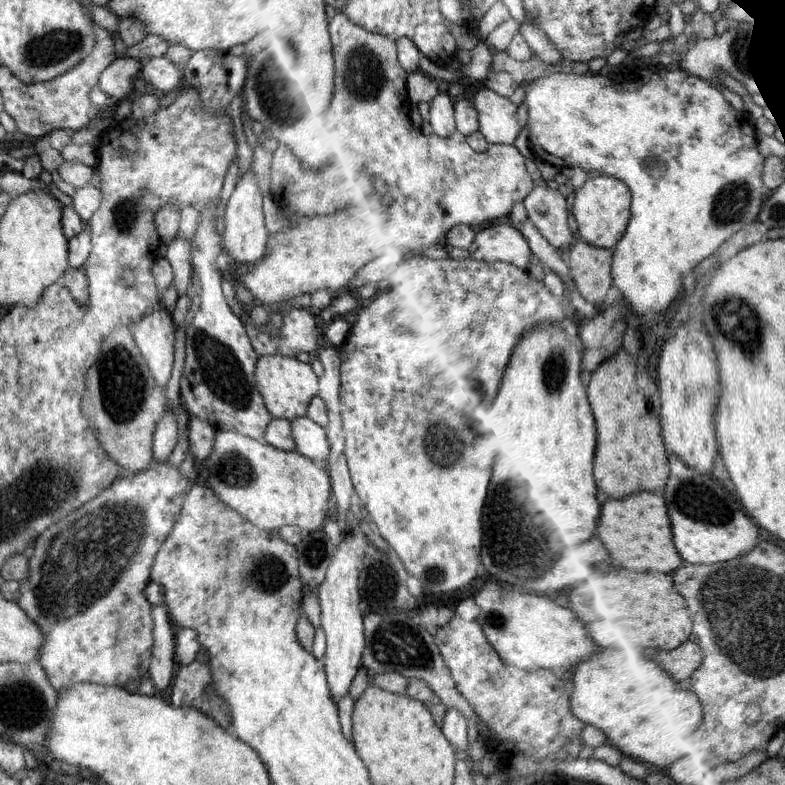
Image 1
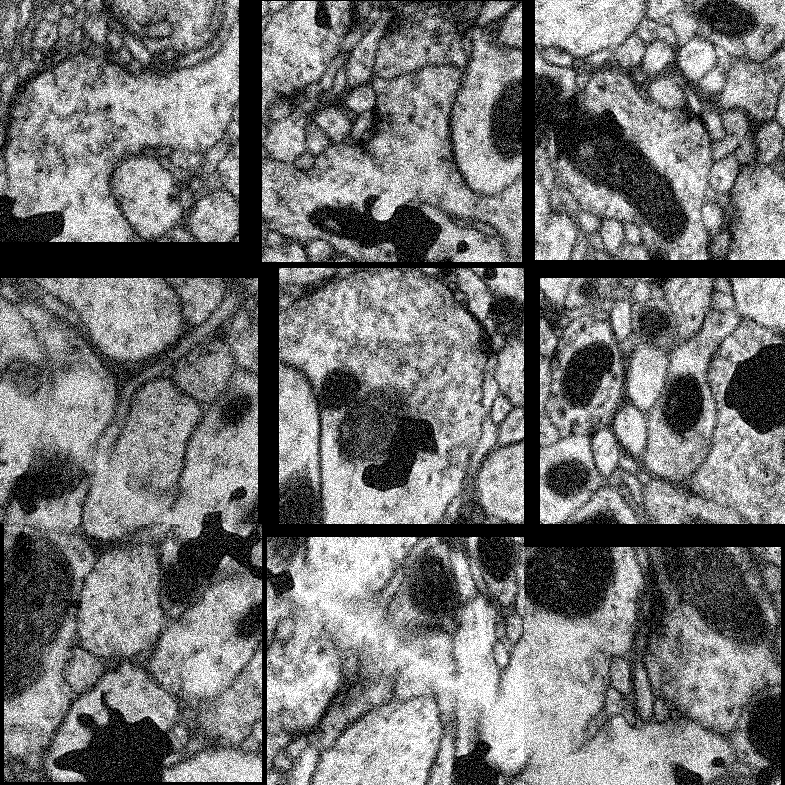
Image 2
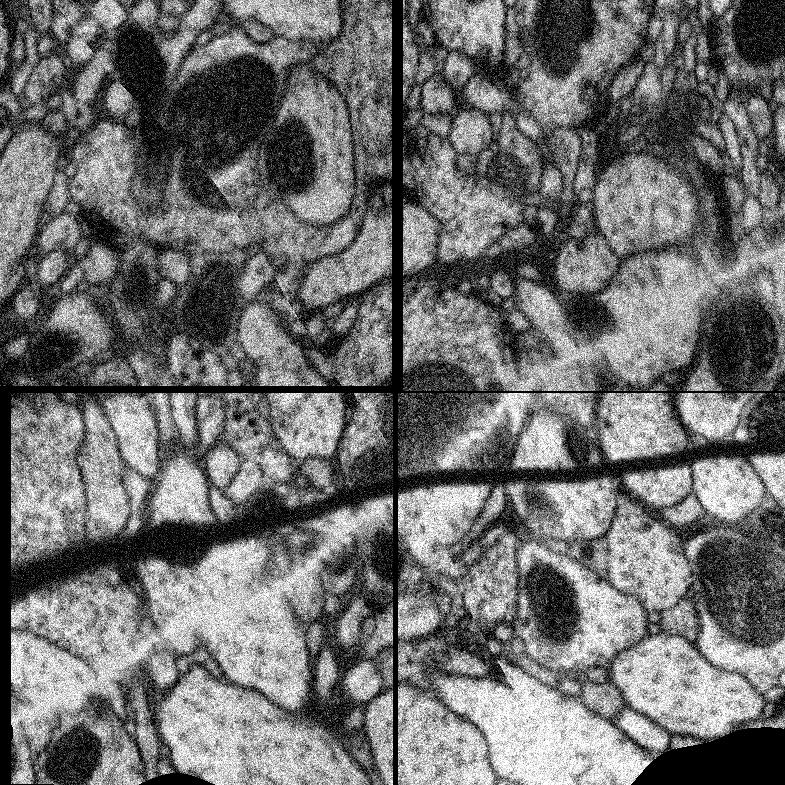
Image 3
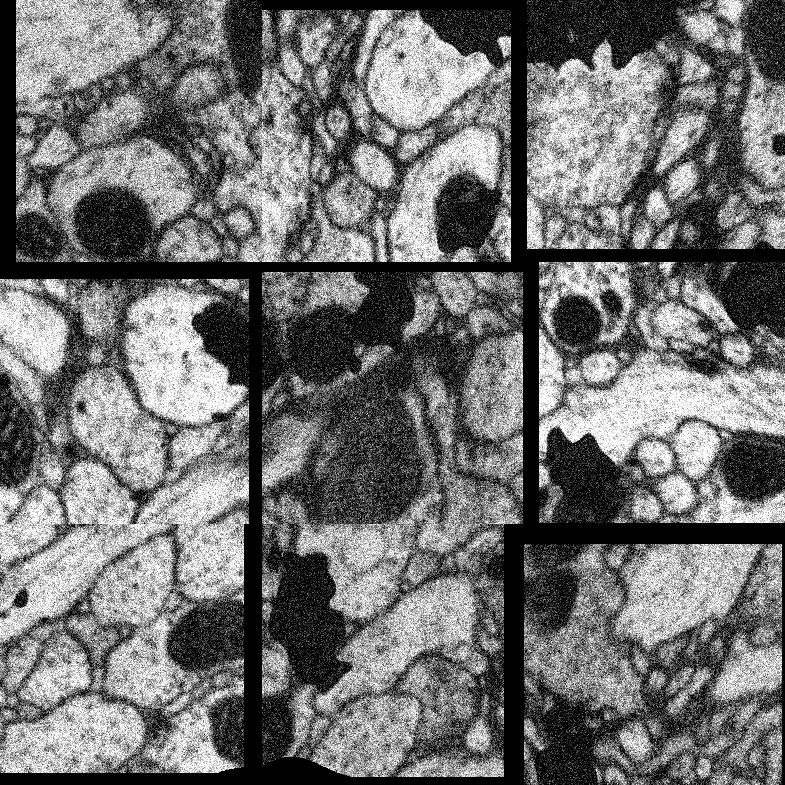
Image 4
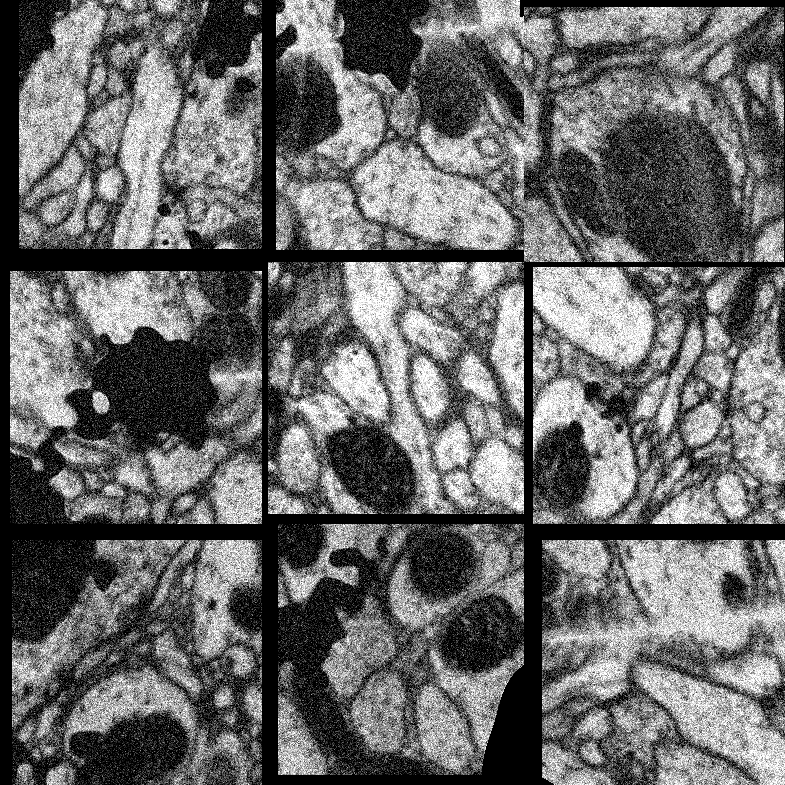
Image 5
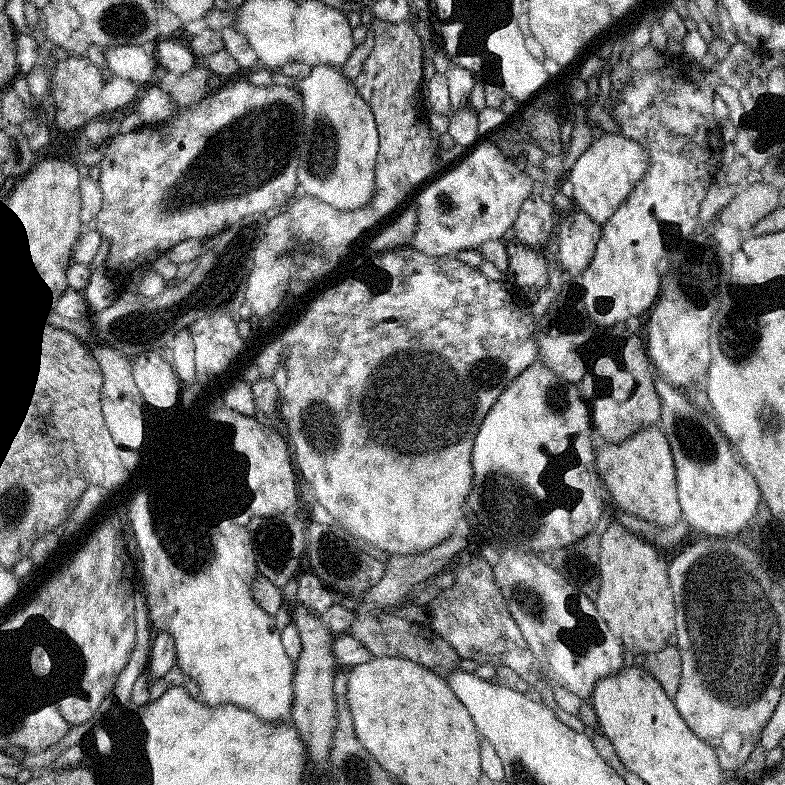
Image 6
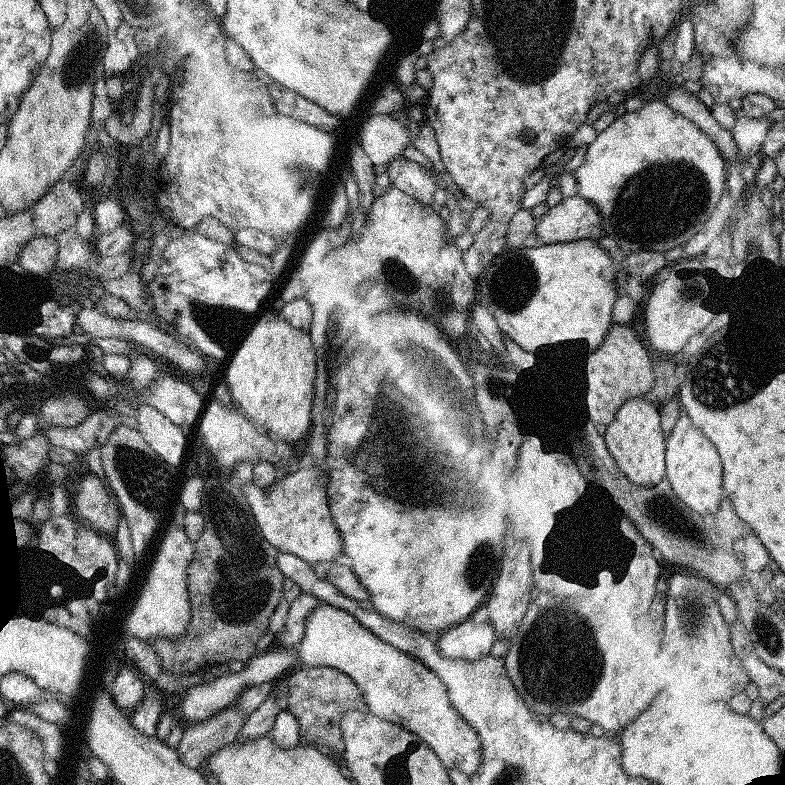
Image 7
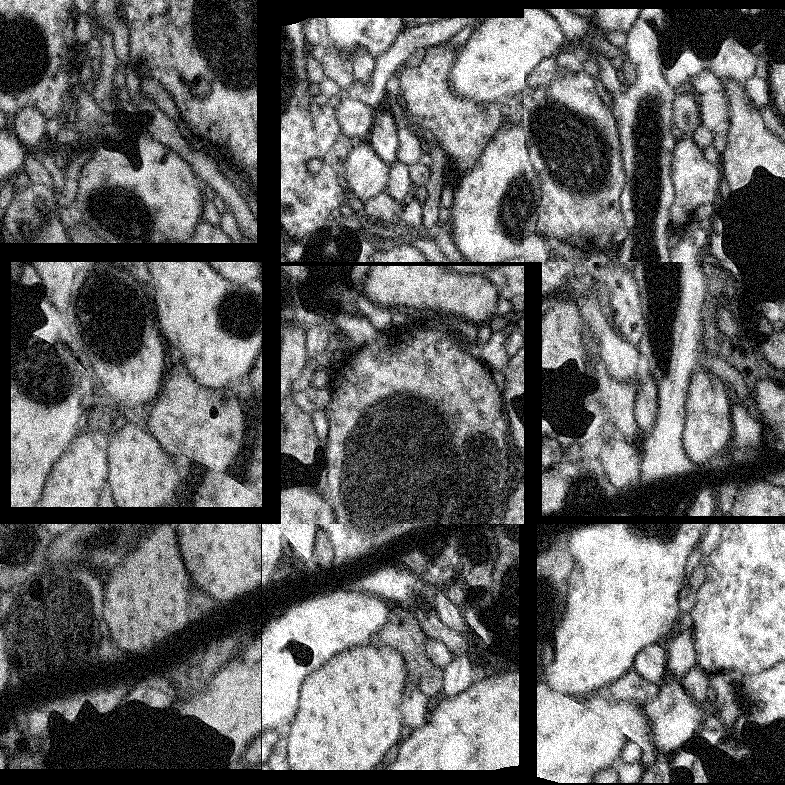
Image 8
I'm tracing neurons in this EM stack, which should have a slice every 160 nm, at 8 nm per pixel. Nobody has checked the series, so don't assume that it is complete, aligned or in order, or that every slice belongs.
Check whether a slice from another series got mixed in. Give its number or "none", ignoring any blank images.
none

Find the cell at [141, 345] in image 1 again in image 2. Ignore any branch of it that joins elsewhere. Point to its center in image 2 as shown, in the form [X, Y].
[646, 368]

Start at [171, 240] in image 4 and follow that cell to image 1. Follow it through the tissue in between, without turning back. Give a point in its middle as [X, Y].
[590, 266]

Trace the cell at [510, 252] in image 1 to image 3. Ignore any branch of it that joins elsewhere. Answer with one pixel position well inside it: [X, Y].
[540, 305]

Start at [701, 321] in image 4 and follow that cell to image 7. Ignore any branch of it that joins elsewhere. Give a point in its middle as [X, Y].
[98, 324]

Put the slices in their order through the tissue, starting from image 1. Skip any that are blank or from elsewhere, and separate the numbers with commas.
1, 2, 6, 3, 8, 5, 7, 4

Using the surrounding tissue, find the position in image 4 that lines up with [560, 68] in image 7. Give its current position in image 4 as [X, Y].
[225, 91]

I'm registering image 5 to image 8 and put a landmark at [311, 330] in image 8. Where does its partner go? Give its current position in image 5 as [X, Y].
[761, 53]

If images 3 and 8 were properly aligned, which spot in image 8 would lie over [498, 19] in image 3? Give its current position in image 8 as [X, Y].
[316, 45]

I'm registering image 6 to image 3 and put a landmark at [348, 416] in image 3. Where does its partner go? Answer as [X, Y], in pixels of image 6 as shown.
[287, 345]

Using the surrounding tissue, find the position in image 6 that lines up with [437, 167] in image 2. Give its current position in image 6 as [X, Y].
[388, 171]

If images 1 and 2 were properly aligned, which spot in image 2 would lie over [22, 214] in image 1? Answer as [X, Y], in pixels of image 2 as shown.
[769, 220]

